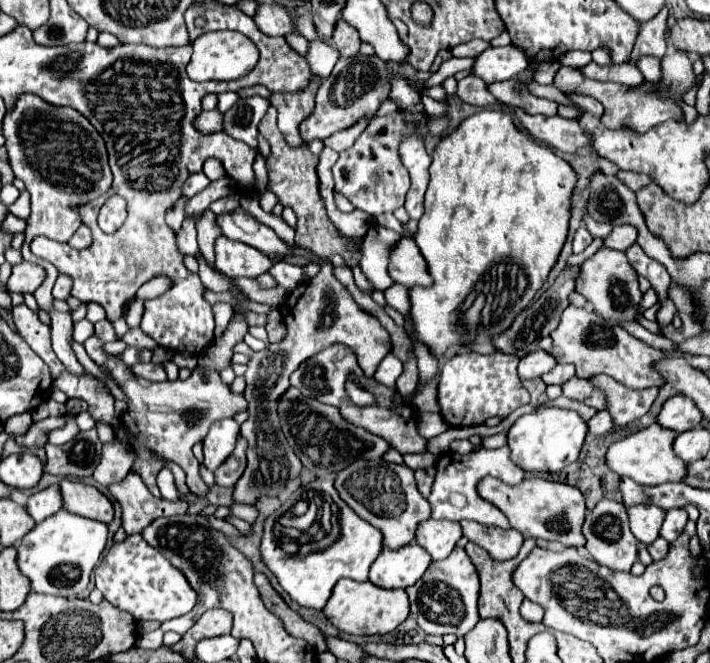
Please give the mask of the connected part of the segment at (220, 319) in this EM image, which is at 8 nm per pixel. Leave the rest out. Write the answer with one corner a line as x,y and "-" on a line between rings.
219,303
217,307
215,307
215,311
217,311
217,325
215,325
215,337
219,339
223,333
225,333
225,329
227,329
227,325
229,325
229,321
231,321
231,317
233,317
233,309
231,309
231,305
229,303

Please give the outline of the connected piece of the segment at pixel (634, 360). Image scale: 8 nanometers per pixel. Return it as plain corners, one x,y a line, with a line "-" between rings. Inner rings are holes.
569,305
563,315
559,327
551,333
553,337
553,351
557,363
573,363
577,369
577,377
589,379
589,375
611,375
615,381
629,389
647,389
647,387
661,387
665,381
659,377
657,371
653,371
653,361
659,357
665,357
669,353
653,349
645,345
643,341
629,335
621,325
605,325
603,319
599,319
593,311
577,309
-
607,331
607,337
605,337
-
605,337
605,343
603,343

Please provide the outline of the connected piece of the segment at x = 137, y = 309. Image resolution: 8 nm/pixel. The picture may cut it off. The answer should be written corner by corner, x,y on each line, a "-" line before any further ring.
133,299
125,311
125,321
127,325
133,329
133,327
139,327
141,323
141,317
143,317
143,301
141,299

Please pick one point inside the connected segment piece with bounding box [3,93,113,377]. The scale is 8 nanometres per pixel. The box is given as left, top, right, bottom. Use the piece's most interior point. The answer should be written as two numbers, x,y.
55,151

